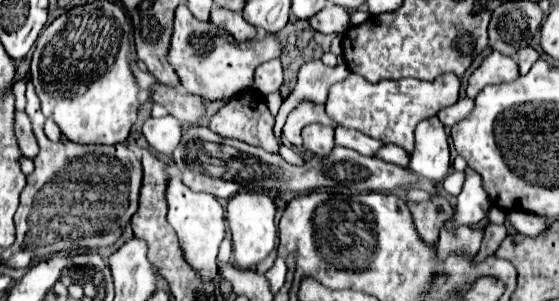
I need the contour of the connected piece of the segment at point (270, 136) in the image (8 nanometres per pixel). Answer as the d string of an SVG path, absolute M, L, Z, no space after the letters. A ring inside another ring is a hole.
M242 96L226 102L210 120L210 130L224 138L236 138L266 152L278 152L272 128L274 116L268 106L254 106L254 100L242 100Z

